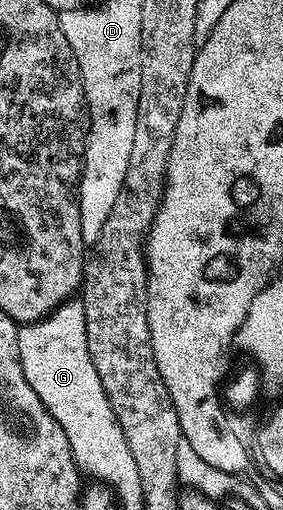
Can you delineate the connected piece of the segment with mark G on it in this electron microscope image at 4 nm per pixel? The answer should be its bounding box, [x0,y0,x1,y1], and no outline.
[16,301,116,480]

